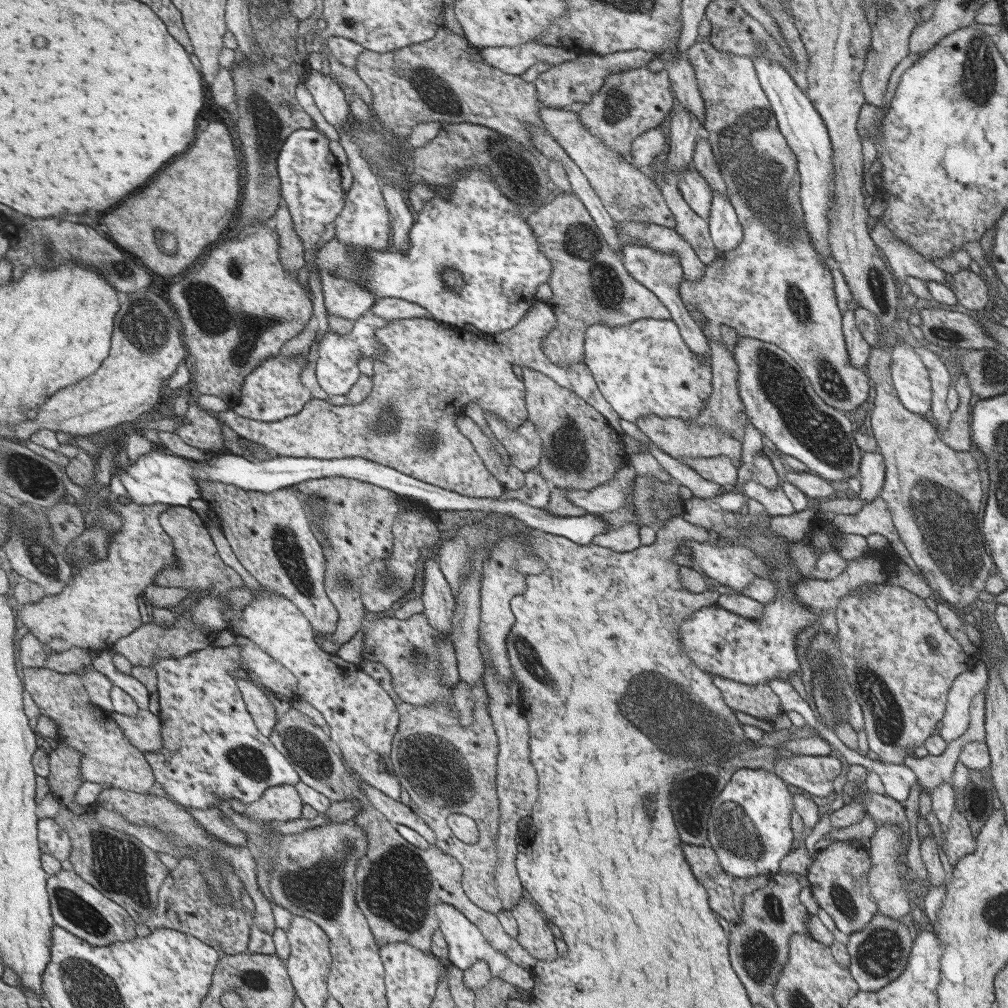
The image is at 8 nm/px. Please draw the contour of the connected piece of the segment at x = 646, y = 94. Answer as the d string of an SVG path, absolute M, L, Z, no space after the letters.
M643 66L607 75L588 104L574 107L585 129L612 148L613 152L617 152L617 155L625 158L625 155L631 154L631 145L635 139L649 128L656 128L659 120L671 113L671 94L667 90L669 82L663 73L663 70L650 72Z

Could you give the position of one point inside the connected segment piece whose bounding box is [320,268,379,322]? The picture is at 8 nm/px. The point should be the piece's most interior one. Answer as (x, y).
(350, 300)

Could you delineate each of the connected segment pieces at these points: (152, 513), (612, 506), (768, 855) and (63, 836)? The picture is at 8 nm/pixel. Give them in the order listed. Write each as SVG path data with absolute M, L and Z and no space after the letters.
M107 499L108 507L112 508L123 519L123 526L118 533L112 536L107 559L99 560L95 564L81 567L80 572L57 595L47 595L37 603L29 603L19 607L18 618L25 624L25 629L31 632L41 642L47 644L56 652L67 652L71 646L93 650L113 650L114 644L121 638L133 634L144 623L141 622L139 600L147 586L156 583L156 578L165 568L175 568L179 564L171 535L161 528L159 514L165 512L169 506L163 503L143 506L137 503L121 504L115 499Z
M626 466L617 470L617 474L605 484L591 490L569 490L567 498L579 508L592 515L613 512L624 506L626 494L632 494L633 480L636 472L633 467Z
M768 769L736 770L713 799L707 819L708 844L722 869L734 877L766 877L778 872L778 862L793 842L789 816L791 794L775 773Z
M41 817L39 825L41 851L59 860L67 860L73 850L69 832L63 830L52 818Z

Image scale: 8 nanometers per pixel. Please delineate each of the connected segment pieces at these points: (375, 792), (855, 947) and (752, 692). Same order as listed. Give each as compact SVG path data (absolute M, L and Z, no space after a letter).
M359 780L359 782L372 805L385 814L390 822L408 826L420 834L430 847L435 848L434 832L409 808L409 805L406 806L403 802L387 796L384 792L380 792L377 788L369 786L363 781Z
M877 914L866 925L866 930L848 935L846 949L850 958L849 970L861 991L875 992L889 982L893 982L907 964L913 938L909 936L907 926L898 919Z
M712 675L712 682L721 691L724 702L737 712L764 721L773 719L781 712L779 700L775 693L769 690L767 683L746 685L719 675Z

